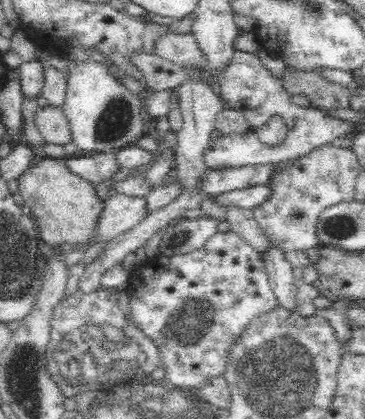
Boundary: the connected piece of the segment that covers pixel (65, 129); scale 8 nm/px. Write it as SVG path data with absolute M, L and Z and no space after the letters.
M49 105L38 108L34 121L45 142L53 145L67 145L73 142L71 126L62 109Z

